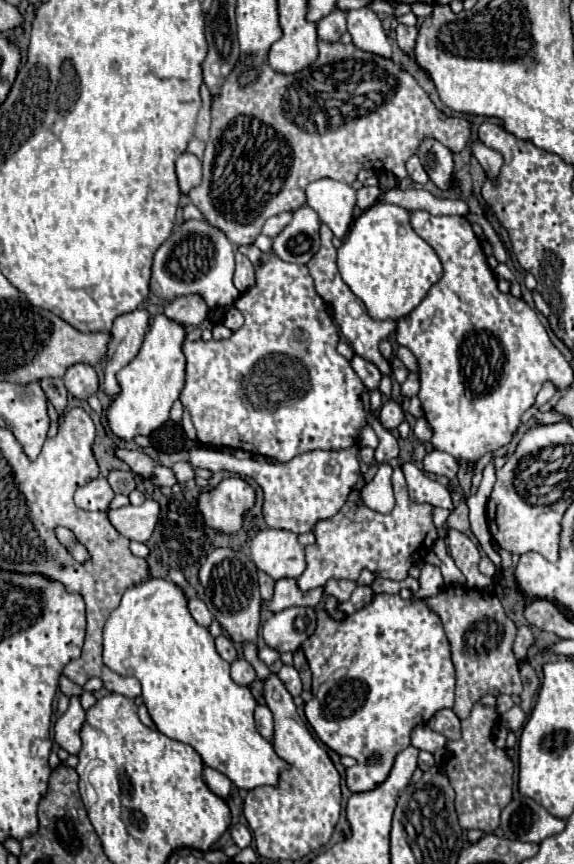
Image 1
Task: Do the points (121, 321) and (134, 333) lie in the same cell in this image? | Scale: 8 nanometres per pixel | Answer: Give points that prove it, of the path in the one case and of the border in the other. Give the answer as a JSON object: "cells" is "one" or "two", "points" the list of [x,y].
{"cells":"one","points":[[132,328]]}

